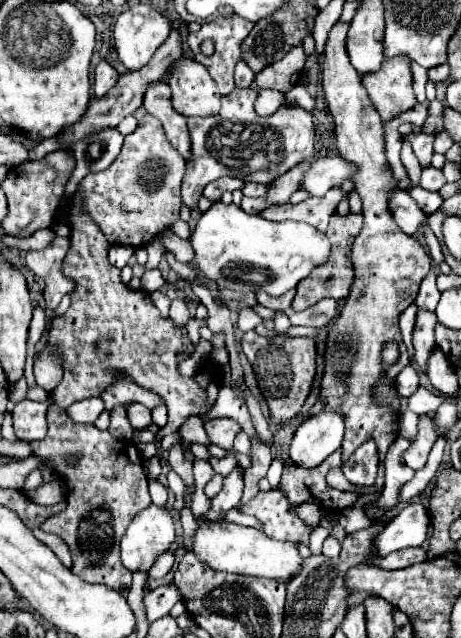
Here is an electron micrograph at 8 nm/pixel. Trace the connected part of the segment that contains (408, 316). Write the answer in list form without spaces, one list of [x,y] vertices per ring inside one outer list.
[[[411,304],[411,306],[401,314],[401,318],[399,318],[399,328],[401,328],[401,334],[403,334],[403,342],[405,342],[407,352],[409,352],[411,358],[413,358],[413,354],[415,354],[415,350],[413,350],[413,346],[411,346],[411,336],[413,336],[415,314],[417,314],[417,312],[419,312],[419,308],[417,308],[415,304]]]

